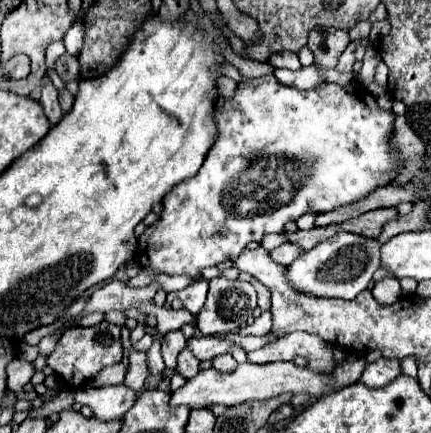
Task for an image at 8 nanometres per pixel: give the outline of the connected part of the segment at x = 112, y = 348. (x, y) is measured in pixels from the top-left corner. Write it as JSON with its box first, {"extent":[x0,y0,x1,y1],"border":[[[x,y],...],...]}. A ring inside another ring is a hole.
{"extent":[46,322,122,390],"border":[[[100,322],[90,328],[72,326],[62,334],[62,338],[56,344],[56,350],[50,354],[50,358],[46,362],[56,372],[56,376],[64,382],[64,386],[68,386],[70,390],[78,390],[84,386],[84,380],[86,382],[92,380],[106,366],[118,364],[122,360],[120,330],[122,330],[122,326],[108,324],[108,322]]]}

